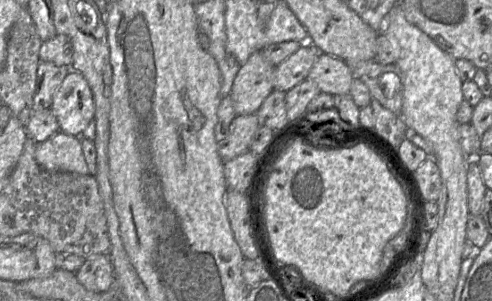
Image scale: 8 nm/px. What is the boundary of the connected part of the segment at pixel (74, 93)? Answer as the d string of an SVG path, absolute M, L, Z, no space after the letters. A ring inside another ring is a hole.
M73 69L55 91L50 107L60 131L80 137L95 116L93 93L84 76Z

